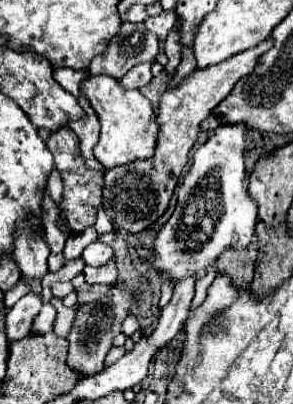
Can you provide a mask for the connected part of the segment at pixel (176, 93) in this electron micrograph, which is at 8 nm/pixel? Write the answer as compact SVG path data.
M266 38L256 48L248 48L248 52L232 56L232 60L224 60L224 64L204 68L204 72L194 70L176 88L166 90L162 94L158 108L160 136L152 160L138 160L136 164L124 168L110 168L106 170L104 176L104 210L108 212L112 222L118 224L118 228L124 228L126 232L132 234L142 232L164 214L178 184L178 178L184 166L188 164L188 154L198 138L200 122L230 94L236 80L240 80L242 76L250 76L254 72L254 68L258 66L256 64L258 58L270 48L272 38Z

